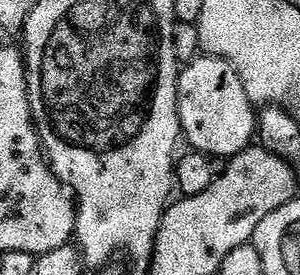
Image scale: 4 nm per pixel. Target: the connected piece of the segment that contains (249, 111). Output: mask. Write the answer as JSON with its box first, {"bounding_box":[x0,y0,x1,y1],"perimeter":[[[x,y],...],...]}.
{"bounding_box":[177,54,258,156],"perimeter":[[[201,54],[180,69],[177,77],[177,113],[184,143],[189,143],[192,151],[204,152],[206,156],[238,156],[254,143],[257,136],[258,113],[255,105],[247,98],[247,90],[243,90],[237,71],[221,56]]]}

